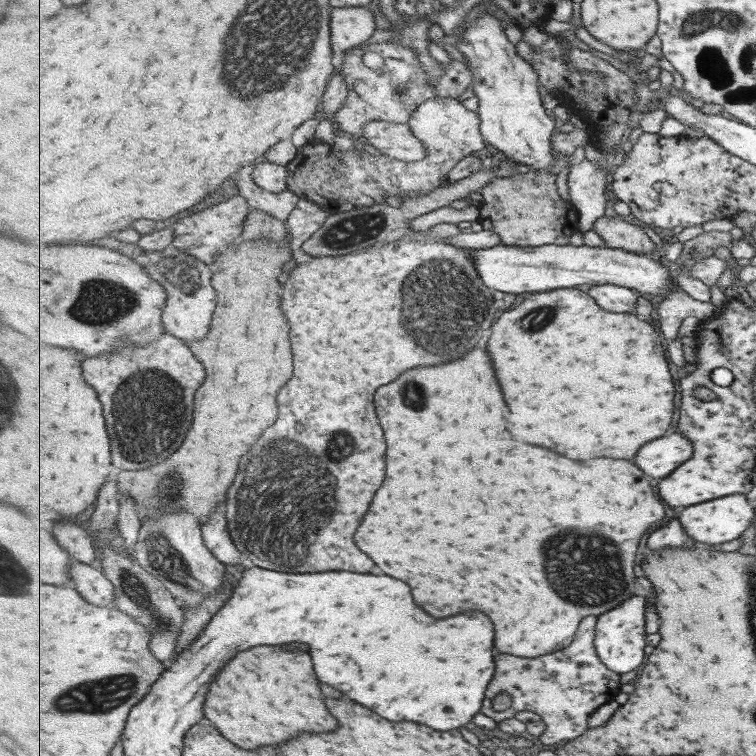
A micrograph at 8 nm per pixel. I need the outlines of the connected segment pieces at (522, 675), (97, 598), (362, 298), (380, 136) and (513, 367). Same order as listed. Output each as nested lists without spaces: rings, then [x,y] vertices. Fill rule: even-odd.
[[[591,615],[585,618],[585,622],[581,624],[581,630],[577,632],[576,639],[573,640],[571,646],[553,652],[553,654],[533,658],[533,660],[531,658],[515,658],[511,654],[497,654],[497,676],[493,678],[493,684],[489,684],[489,700],[485,700],[485,712],[483,713],[498,723],[517,716],[517,712],[523,712],[523,710],[535,712],[545,724],[545,730],[539,739],[546,745],[562,744],[583,736],[590,726],[591,719],[594,718],[595,711],[615,699],[621,688],[620,674],[609,668],[597,654],[597,623],[598,616]],[[503,690],[507,690],[511,696],[511,706],[503,711],[496,711],[492,706],[493,698]]]
[[[72,559],[69,576],[71,576],[74,588],[91,604],[116,607],[115,585],[100,568]]]
[[[301,198],[297,208],[290,214],[290,217],[287,220],[287,224],[289,226],[290,232],[290,244],[293,248],[294,257],[297,259],[297,268],[293,268],[293,272],[289,274],[289,280],[287,280],[287,284],[285,284],[285,300],[283,300],[283,304],[285,304],[285,316],[289,316],[289,324],[293,324],[293,352],[295,352],[295,376],[293,376],[293,380],[287,384],[287,388],[281,392],[281,396],[279,396],[279,400],[281,400],[281,416],[279,416],[279,420],[277,420],[277,424],[273,424],[273,428],[269,428],[269,430],[265,430],[265,436],[257,442],[257,446],[255,448],[251,448],[251,452],[243,458],[243,462],[241,462],[241,472],[239,472],[239,478],[235,480],[235,484],[233,484],[233,488],[229,490],[229,500],[227,500],[227,520],[228,520],[228,528],[233,539],[233,542],[237,545],[237,548],[243,552],[244,558],[241,560],[241,570],[247,570],[251,567],[257,565],[258,567],[263,567],[266,569],[277,570],[277,572],[293,572],[293,574],[299,574],[299,572],[331,572],[331,570],[349,570],[349,572],[373,572],[373,568],[377,566],[365,552],[361,552],[359,548],[357,548],[357,544],[355,544],[355,532],[357,532],[357,528],[361,526],[361,522],[365,520],[365,518],[361,518],[361,516],[367,516],[367,512],[369,512],[369,508],[371,508],[371,502],[373,502],[373,498],[375,498],[375,494],[377,494],[377,490],[383,486],[383,482],[385,482],[385,470],[387,470],[387,464],[385,464],[385,452],[387,452],[387,442],[385,442],[385,434],[383,434],[383,428],[381,428],[381,424],[379,424],[379,418],[377,418],[377,414],[375,414],[375,402],[373,402],[373,398],[375,398],[375,392],[377,392],[377,388],[381,388],[381,386],[385,386],[385,384],[389,384],[389,382],[393,382],[393,380],[397,380],[403,372],[407,372],[407,370],[413,370],[413,368],[419,368],[419,366],[433,366],[433,364],[443,364],[445,360],[443,360],[443,356],[439,356],[439,354],[431,354],[431,352],[427,352],[425,348],[421,348],[419,344],[417,344],[417,340],[405,330],[405,326],[401,324],[401,316],[403,316],[403,284],[405,284],[405,280],[407,280],[407,276],[411,276],[421,264],[425,264],[425,262],[431,262],[431,260],[439,260],[439,258],[459,258],[459,266],[465,270],[465,274],[469,276],[469,282],[467,284],[463,284],[463,286],[457,286],[457,290],[449,290],[449,300],[445,298],[433,298],[433,300],[439,300],[439,308],[457,308],[456,317],[459,320],[459,324],[461,324],[461,330],[469,336],[469,352],[479,344],[479,342],[471,342],[473,340],[473,336],[475,336],[475,332],[481,332],[481,336],[485,336],[485,332],[483,332],[483,326],[485,326],[485,322],[489,322],[489,320],[497,320],[497,310],[495,310],[495,302],[493,302],[493,296],[491,296],[491,290],[489,290],[488,285],[484,283],[484,280],[480,277],[479,270],[477,270],[477,262],[473,260],[473,256],[471,256],[471,249],[459,248],[459,246],[453,245],[452,243],[448,243],[449,237],[455,236],[461,232],[465,232],[465,230],[459,228],[456,224],[450,223],[439,223],[428,230],[417,230],[421,231],[421,233],[427,233],[429,235],[429,240],[407,240],[407,238],[398,237],[398,239],[391,240],[391,242],[387,242],[385,246],[375,246],[375,248],[369,248],[367,250],[356,251],[351,254],[347,254],[345,256],[323,256],[323,257],[315,257],[313,255],[307,254],[301,248],[302,239],[306,239],[312,235],[312,233],[320,228],[320,225],[324,222],[325,217],[331,215],[331,210],[324,208],[319,203],[315,203],[309,199]],[[467,304],[477,304],[477,322],[473,322],[473,318],[469,316],[469,308],[467,308]],[[341,494],[345,494],[347,496],[347,500],[345,500],[345,504],[339,504],[341,502]]]
[[[373,120],[365,124],[362,140],[397,160],[417,162],[427,156],[427,147],[417,138],[409,123]]]
[[[575,287],[560,288],[542,293],[533,293],[529,300],[525,300],[521,306],[517,306],[511,312],[505,312],[499,322],[493,326],[491,340],[487,344],[489,354],[493,356],[493,364],[497,364],[497,376],[501,376],[501,388],[505,388],[505,400],[509,400],[511,416],[509,416],[509,432],[517,436],[517,440],[523,440],[527,444],[537,444],[543,448],[557,450],[573,460],[593,460],[593,458],[633,458],[641,446],[647,442],[653,442],[671,428],[673,424],[673,406],[675,406],[675,382],[669,372],[667,356],[663,354],[663,337],[657,334],[657,330],[651,326],[649,319],[641,318],[635,314],[607,312],[588,293]],[[543,314],[543,324],[535,326],[535,320]]]

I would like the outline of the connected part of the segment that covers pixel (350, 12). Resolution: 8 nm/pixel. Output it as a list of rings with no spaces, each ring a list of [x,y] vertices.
[[[367,7],[333,8],[332,46],[334,52],[346,53],[363,46],[377,29],[375,14]]]

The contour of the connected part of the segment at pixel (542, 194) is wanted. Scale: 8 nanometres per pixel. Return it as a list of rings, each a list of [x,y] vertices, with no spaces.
[[[527,171],[509,178],[499,178],[481,188],[483,196],[479,207],[479,221],[483,230],[492,230],[501,236],[503,245],[540,247],[571,245],[582,232],[579,213],[575,206],[557,192],[557,176],[553,172]]]

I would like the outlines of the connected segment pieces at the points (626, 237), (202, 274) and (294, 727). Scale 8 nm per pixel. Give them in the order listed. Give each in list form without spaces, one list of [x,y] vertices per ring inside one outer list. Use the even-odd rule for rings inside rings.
[[[603,216],[593,226],[605,240],[608,247],[635,252],[635,254],[649,254],[657,246],[643,230],[643,226],[629,224],[619,220],[617,216]]]
[[[175,246],[159,252],[147,250],[145,255],[148,257],[145,268],[153,279],[164,285],[169,293],[163,318],[166,332],[185,340],[188,345],[205,340],[211,332],[213,316],[218,304],[217,291],[212,285],[213,267]]]
[[[259,646],[235,656],[209,690],[205,718],[245,750],[279,746],[303,732],[333,732],[339,728],[339,720],[325,704],[311,654],[299,656],[287,646]]]

